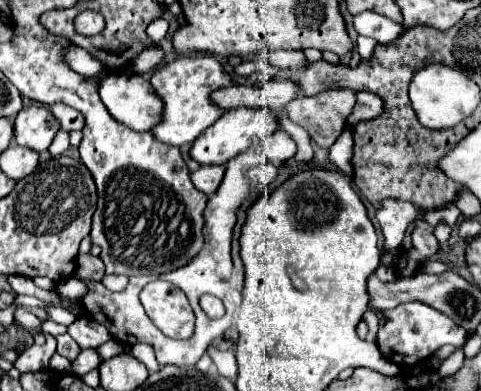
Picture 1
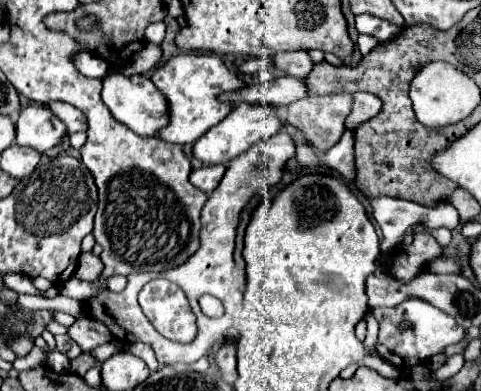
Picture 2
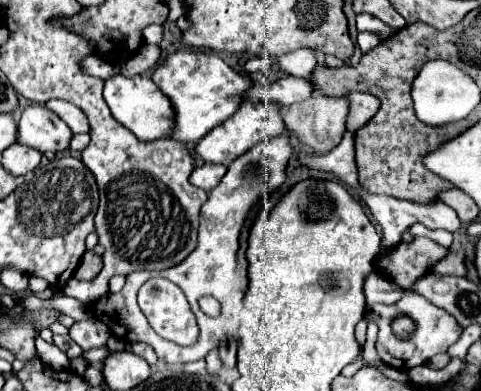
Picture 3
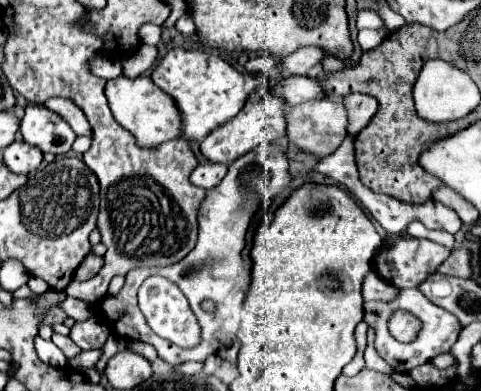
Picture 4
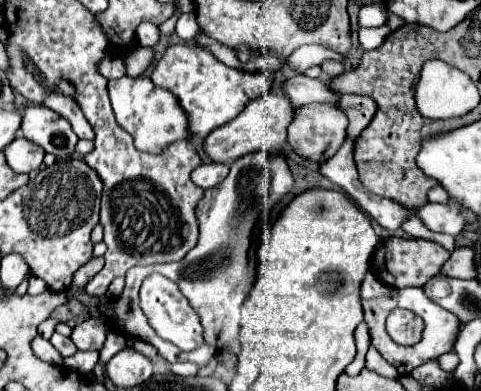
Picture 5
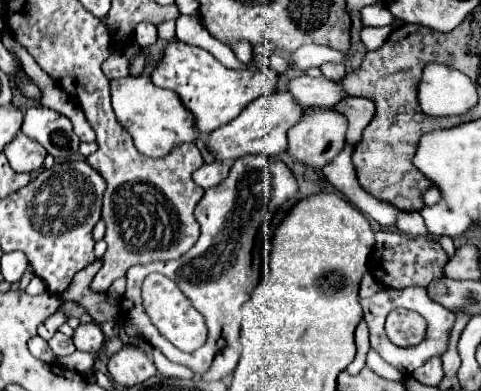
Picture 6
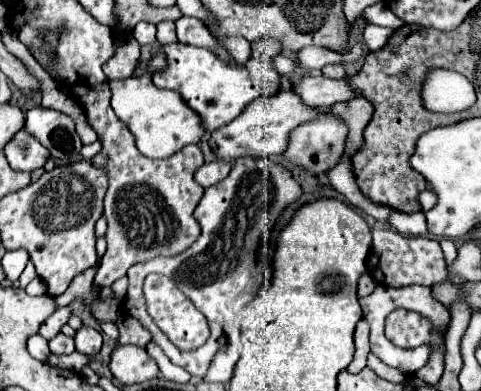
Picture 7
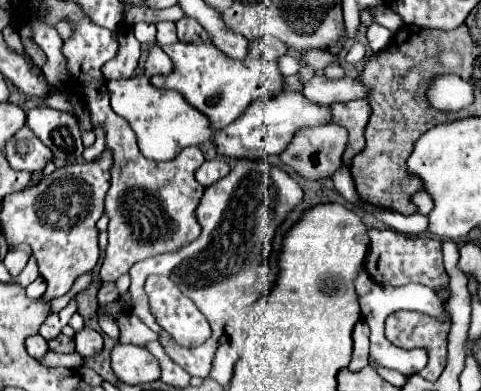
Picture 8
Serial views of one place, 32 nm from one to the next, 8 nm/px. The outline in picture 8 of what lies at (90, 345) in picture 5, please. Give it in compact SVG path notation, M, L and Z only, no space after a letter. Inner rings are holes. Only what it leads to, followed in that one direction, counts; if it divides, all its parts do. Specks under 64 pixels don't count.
M82 328L80 332L76 332L74 342L76 342L76 352L80 352L84 358L90 358L90 356L98 354L104 346L102 334L92 330L92 328Z

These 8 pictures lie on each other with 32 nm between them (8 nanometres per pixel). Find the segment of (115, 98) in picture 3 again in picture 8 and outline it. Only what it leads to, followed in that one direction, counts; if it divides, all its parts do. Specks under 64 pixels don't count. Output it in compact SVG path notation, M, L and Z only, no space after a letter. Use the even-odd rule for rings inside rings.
M160 46L152 48L157 49L150 49L148 63L142 76L132 76L126 80L110 80L108 90L110 90L112 110L124 120L128 120L128 124L132 126L138 138L140 152L150 160L164 162L164 160L172 160L186 146L198 146L210 140L212 130L208 126L208 120L198 110L194 110L186 100L182 100L182 94L174 90L158 90L156 86L150 84L152 75L169 74L173 68L172 61Z

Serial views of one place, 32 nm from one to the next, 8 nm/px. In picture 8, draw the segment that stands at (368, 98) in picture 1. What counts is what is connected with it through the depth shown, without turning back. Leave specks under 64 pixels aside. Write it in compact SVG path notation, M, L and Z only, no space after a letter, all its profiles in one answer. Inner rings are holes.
M364 98L332 106L332 116L338 124L346 126L348 130L348 146L342 157L343 163L348 166L351 165L354 156L364 148L364 128L368 124L370 114L372 108Z

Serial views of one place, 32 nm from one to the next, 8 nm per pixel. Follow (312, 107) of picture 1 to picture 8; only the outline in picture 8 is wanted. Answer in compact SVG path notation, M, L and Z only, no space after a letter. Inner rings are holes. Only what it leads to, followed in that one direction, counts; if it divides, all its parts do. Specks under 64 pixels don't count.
M328 120L328 124L318 124L316 128L304 128L296 132L292 138L292 144L280 154L282 162L292 166L300 176L308 180L320 180L326 176L332 176L332 172L342 164L342 152L346 148L348 132L344 126L336 124L334 120Z

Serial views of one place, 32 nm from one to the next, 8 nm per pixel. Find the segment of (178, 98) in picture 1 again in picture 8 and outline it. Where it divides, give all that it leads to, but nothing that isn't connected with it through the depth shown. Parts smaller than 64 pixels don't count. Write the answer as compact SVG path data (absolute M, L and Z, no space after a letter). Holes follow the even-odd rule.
M262 36L252 40L248 56L244 60L232 60L212 44L176 42L162 48L170 56L174 68L170 74L152 76L150 82L156 88L170 88L180 92L192 108L196 108L208 118L214 132L234 122L252 102L260 98L278 96L282 92L284 78L278 72L276 60L282 54L286 54L286 46L272 36Z

